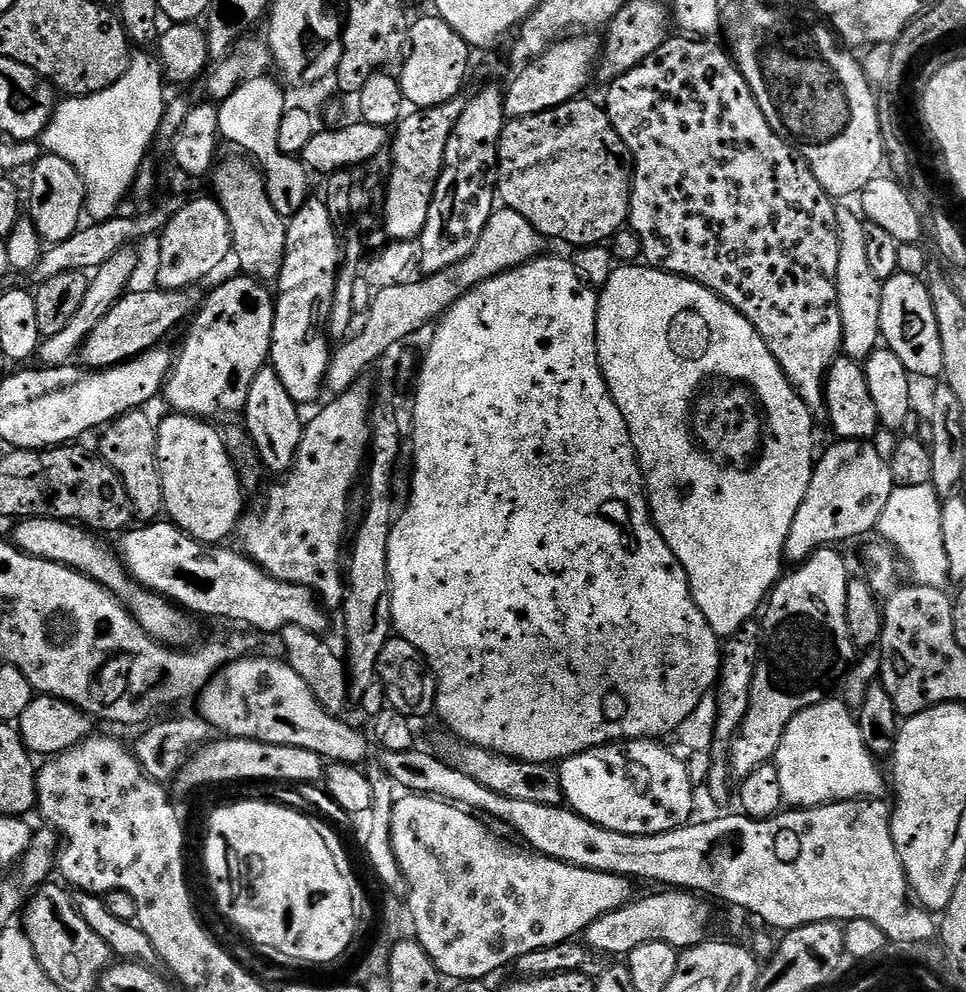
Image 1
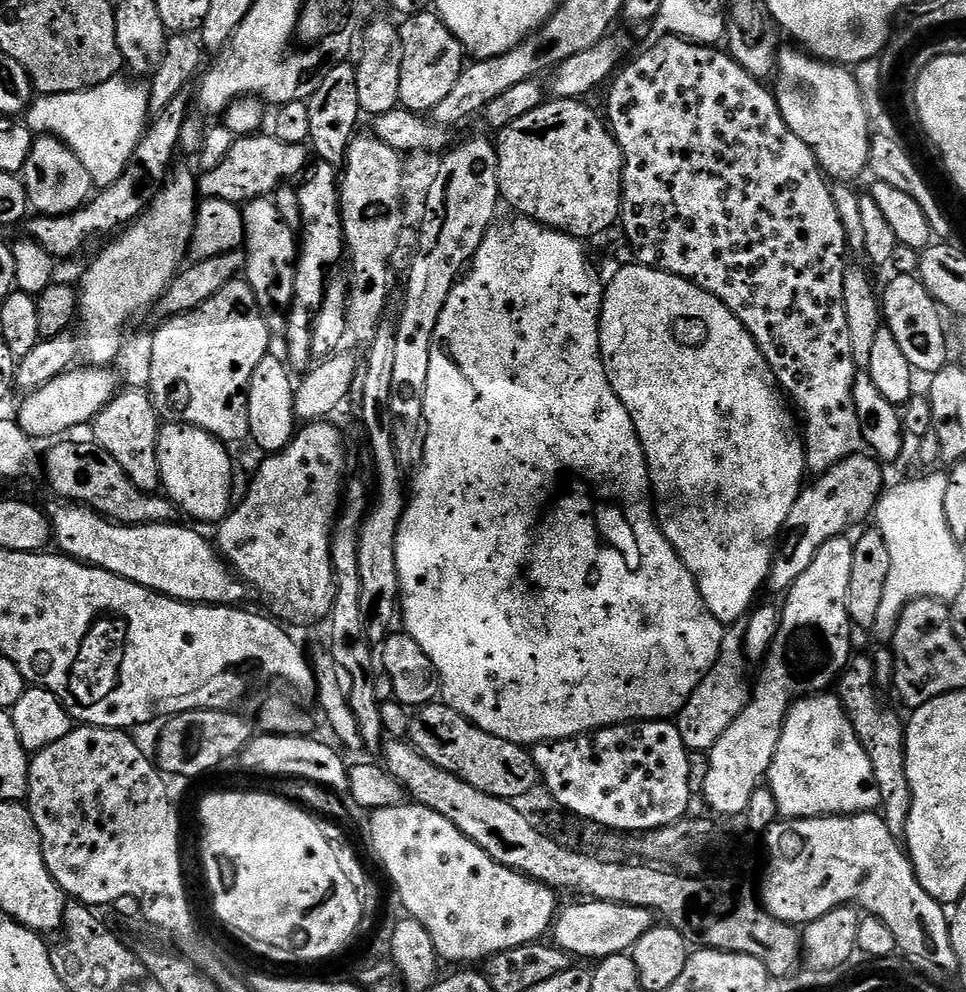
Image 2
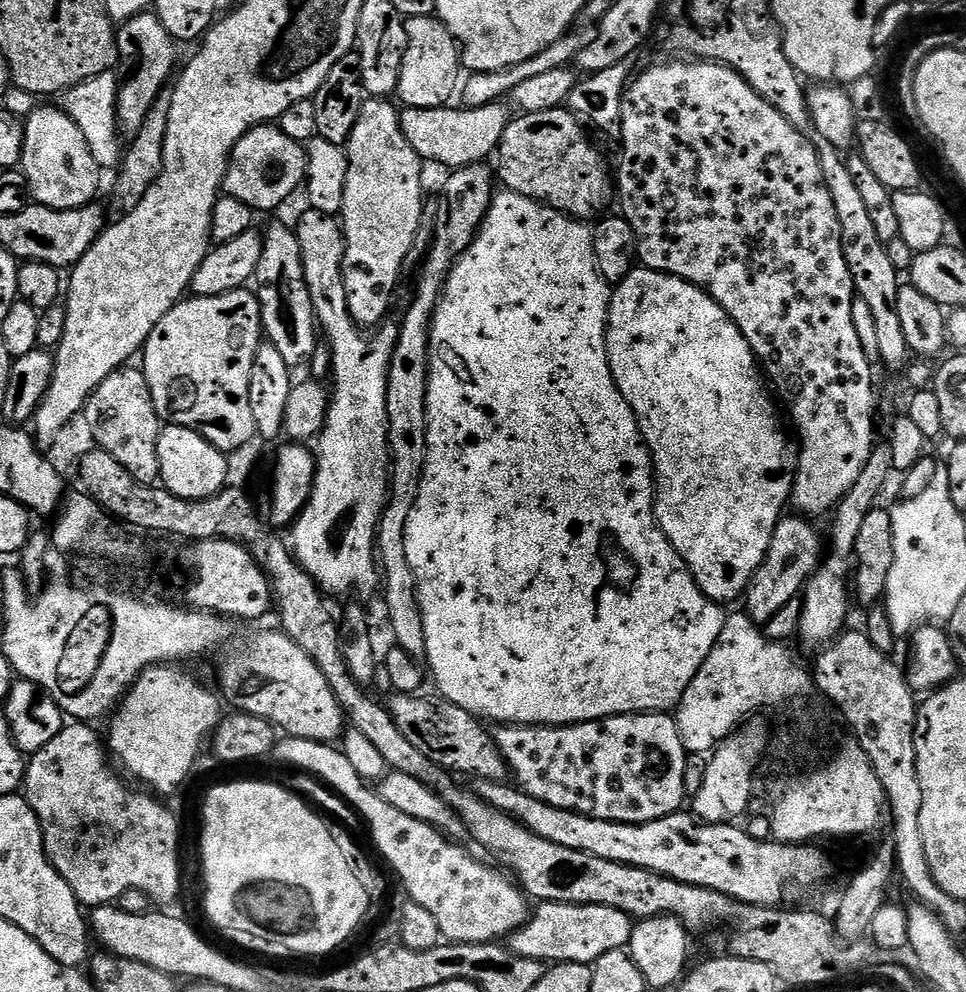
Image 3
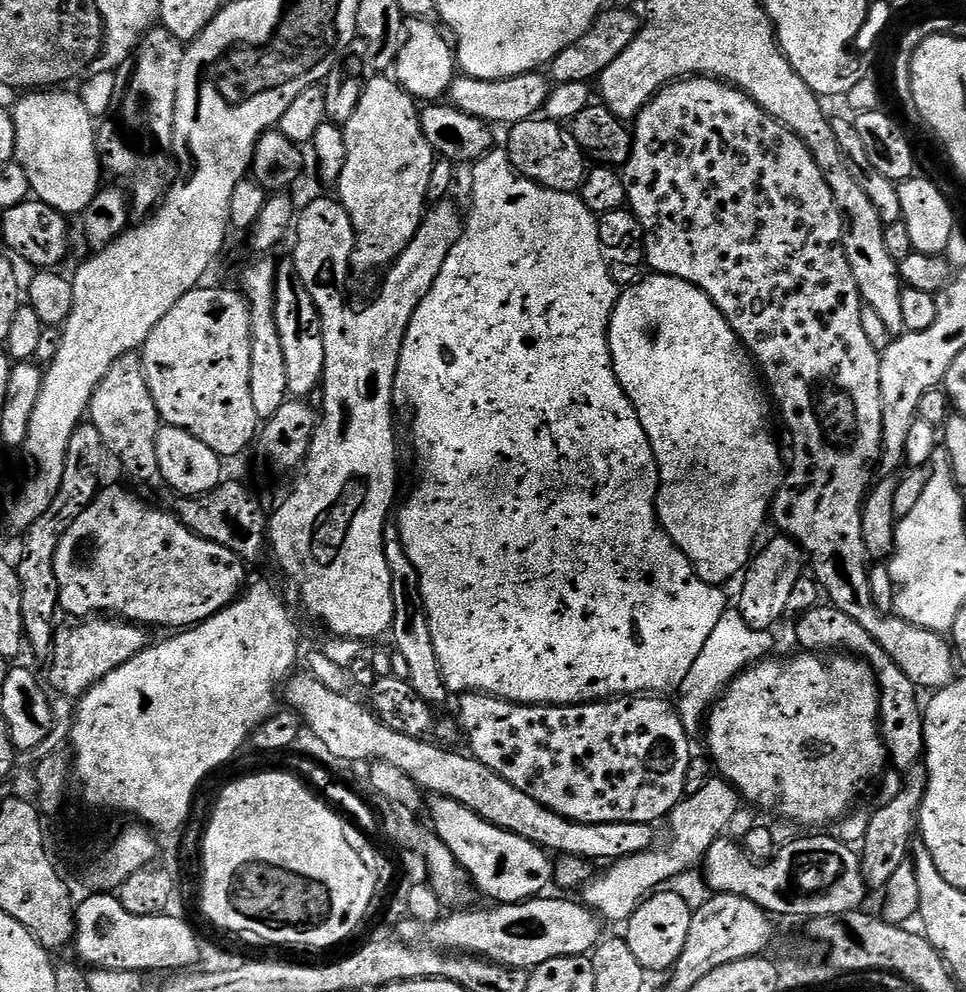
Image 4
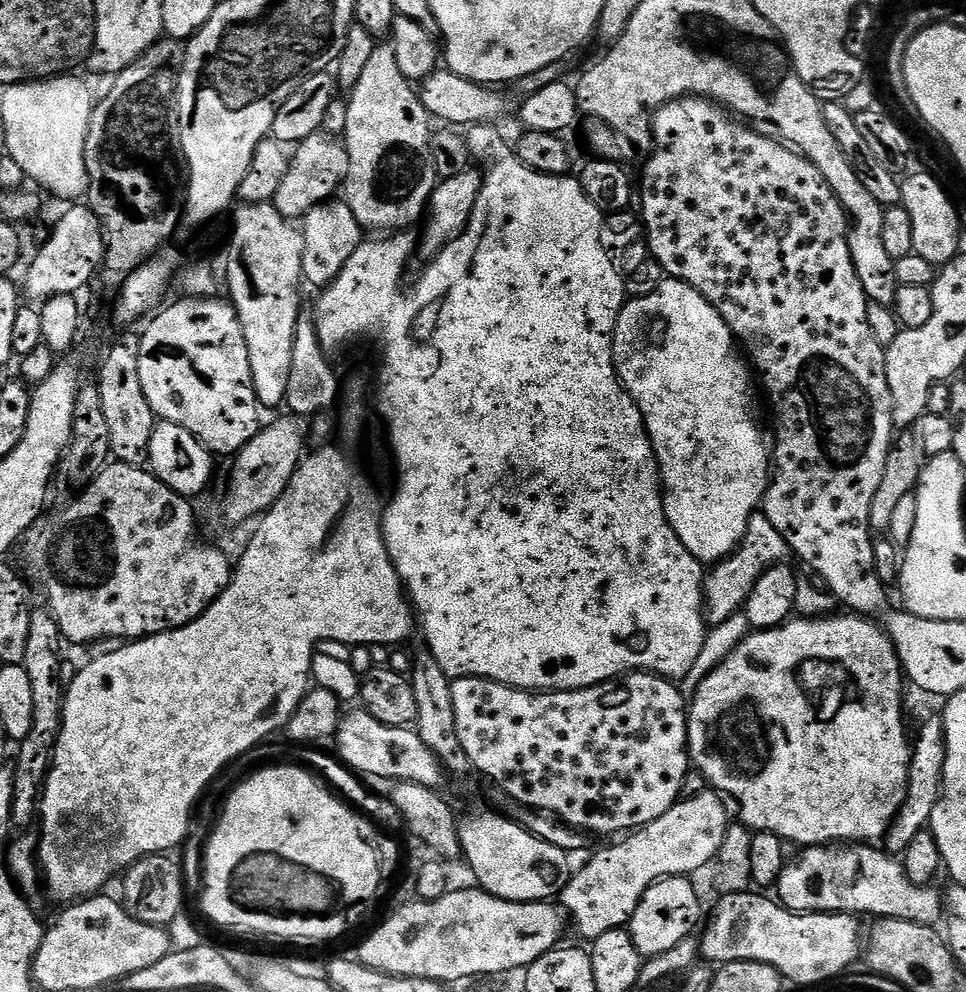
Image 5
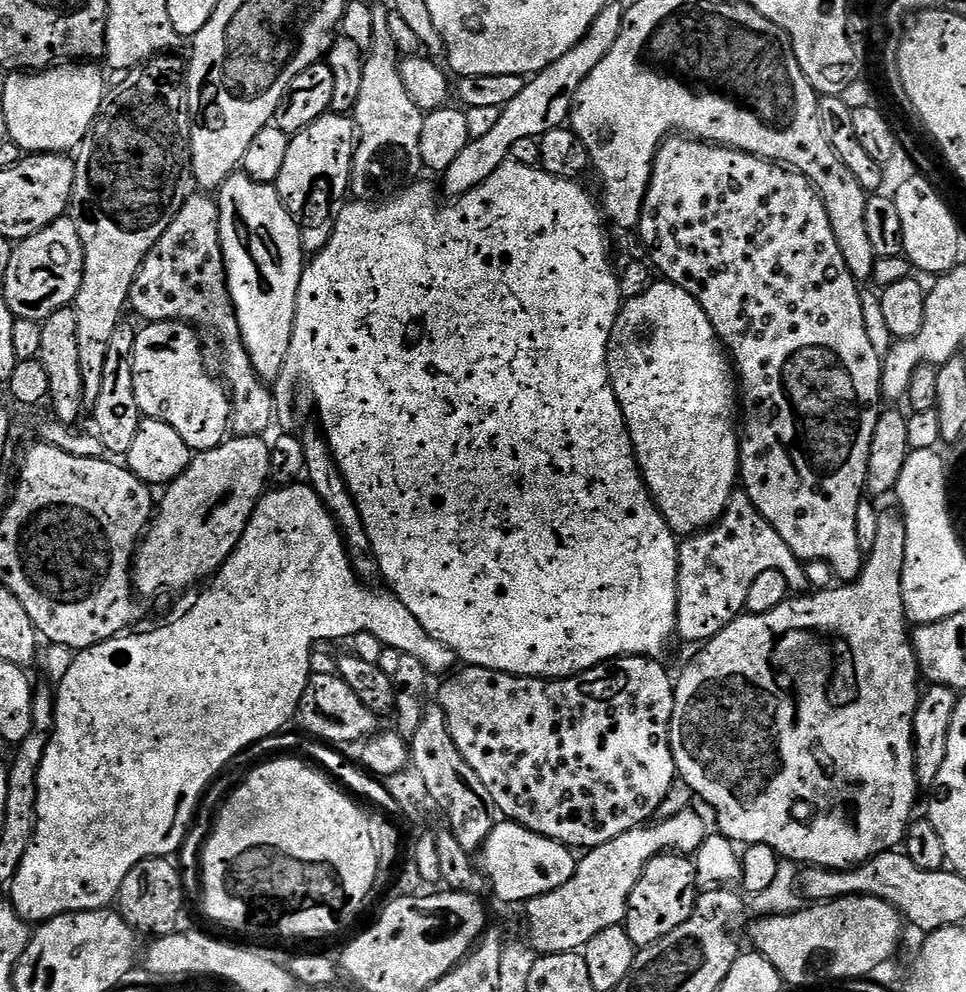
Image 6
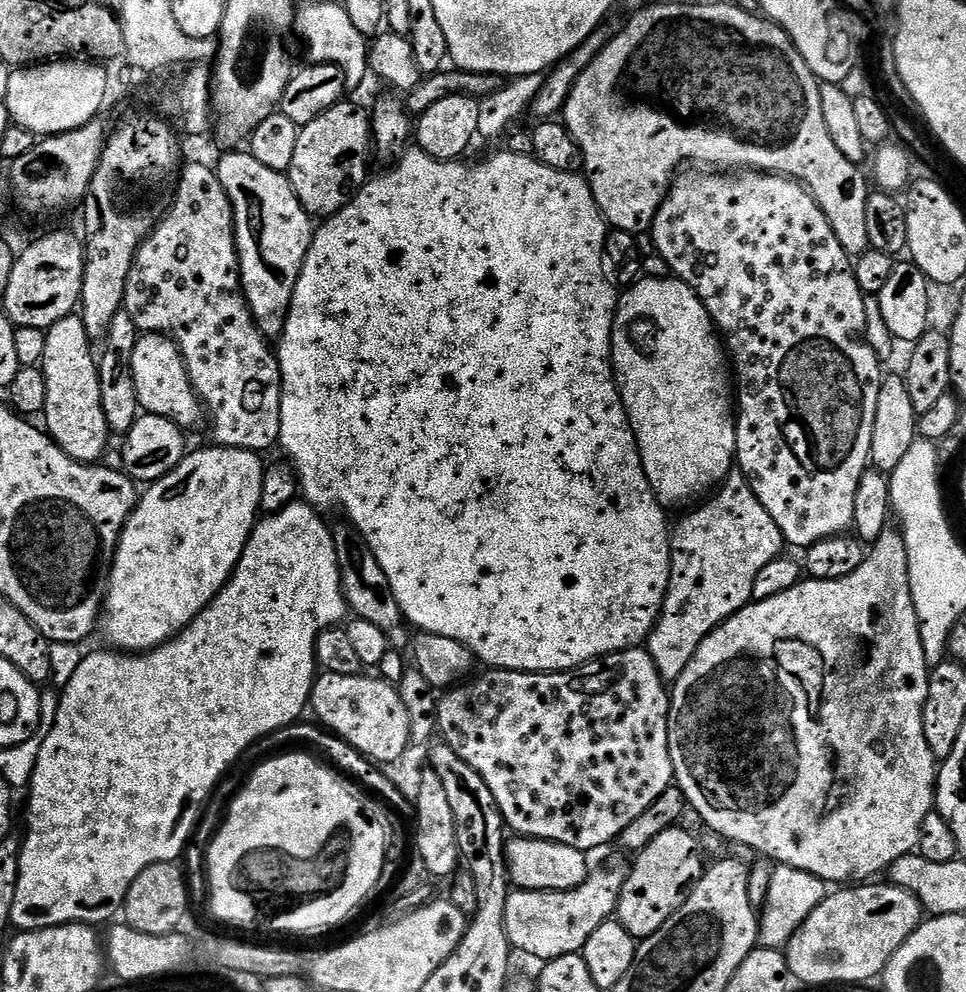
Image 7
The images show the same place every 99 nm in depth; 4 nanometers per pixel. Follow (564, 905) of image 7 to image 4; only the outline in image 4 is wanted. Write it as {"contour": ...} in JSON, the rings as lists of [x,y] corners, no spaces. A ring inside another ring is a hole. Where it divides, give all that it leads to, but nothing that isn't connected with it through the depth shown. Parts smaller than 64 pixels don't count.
{"contour":[[[709,778],[697,793],[685,795],[679,804],[674,806],[674,810],[669,812],[666,817],[666,824],[672,827],[672,837],[664,844],[661,852],[649,850],[639,852],[630,858],[611,861],[607,865],[605,872],[597,871],[592,879],[584,885],[582,889],[582,904],[589,911],[595,913],[601,921],[613,920],[614,923],[623,925],[634,914],[636,907],[640,905],[641,900],[647,900],[653,891],[659,889],[667,880],[672,880],[676,876],[690,869],[694,864],[699,865],[705,853],[710,850],[710,846],[725,835],[724,832],[732,824],[732,819],[736,816],[736,811],[742,805],[742,797],[727,780],[723,778]]]}

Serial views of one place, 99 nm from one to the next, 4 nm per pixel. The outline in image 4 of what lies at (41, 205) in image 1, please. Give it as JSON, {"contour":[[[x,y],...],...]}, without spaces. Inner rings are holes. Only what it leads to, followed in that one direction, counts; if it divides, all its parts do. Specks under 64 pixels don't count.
{"contour":[[[32,90],[17,99],[16,107],[11,109],[16,131],[15,163],[26,170],[26,178],[30,178],[32,196],[46,206],[64,213],[69,218],[79,217],[90,206],[96,193],[101,191],[100,153],[96,150],[97,125],[86,110],[83,99],[68,90]]]}

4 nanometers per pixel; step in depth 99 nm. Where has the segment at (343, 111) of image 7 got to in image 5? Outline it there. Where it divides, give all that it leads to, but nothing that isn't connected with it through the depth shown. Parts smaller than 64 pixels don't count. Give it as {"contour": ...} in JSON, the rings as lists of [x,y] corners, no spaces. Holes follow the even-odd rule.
{"contour":[[[321,130],[302,143],[295,145],[288,161],[286,178],[282,178],[282,186],[278,186],[278,194],[274,201],[278,214],[282,214],[289,222],[303,221],[311,208],[325,203],[337,195],[343,185],[347,172],[347,150],[335,136]]]}

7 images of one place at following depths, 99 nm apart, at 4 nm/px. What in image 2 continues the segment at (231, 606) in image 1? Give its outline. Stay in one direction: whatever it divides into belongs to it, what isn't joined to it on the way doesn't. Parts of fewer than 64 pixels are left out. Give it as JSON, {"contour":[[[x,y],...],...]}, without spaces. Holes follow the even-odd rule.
{"contour":[[[67,502],[57,503],[57,508],[50,512],[50,532],[54,537],[54,544],[56,544],[61,553],[65,556],[70,556],[74,560],[80,561],[81,564],[91,564],[93,568],[101,568],[102,570],[110,570],[114,574],[118,574],[122,578],[126,578],[130,582],[135,584],[141,584],[143,588],[148,588],[152,592],[160,592],[163,596],[169,596],[175,600],[181,600],[187,604],[218,604],[221,606],[236,606],[241,603],[240,600],[246,593],[246,585],[235,572],[228,566],[228,561],[220,555],[217,545],[213,543],[211,539],[208,540],[204,536],[199,536],[192,528],[183,528],[180,522],[173,522],[170,524],[134,524],[131,526],[125,526],[123,524],[114,524],[110,520],[104,519],[104,517],[93,512],[90,508],[81,508],[79,504],[70,504]]]}

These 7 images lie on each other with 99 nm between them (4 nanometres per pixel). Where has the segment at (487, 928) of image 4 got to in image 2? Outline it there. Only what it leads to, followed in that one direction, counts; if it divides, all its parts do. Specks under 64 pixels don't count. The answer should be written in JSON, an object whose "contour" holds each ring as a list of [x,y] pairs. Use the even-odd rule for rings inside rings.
{"contour":[[[600,901],[576,902],[557,915],[552,927],[552,940],[557,947],[566,950],[573,957],[601,960],[631,951],[642,934],[655,925],[655,915],[641,907],[622,906],[620,903]]]}

